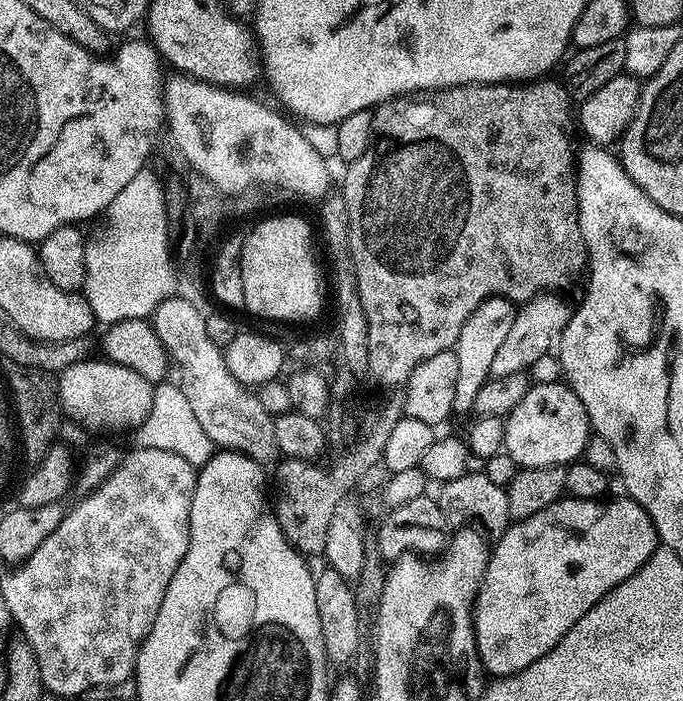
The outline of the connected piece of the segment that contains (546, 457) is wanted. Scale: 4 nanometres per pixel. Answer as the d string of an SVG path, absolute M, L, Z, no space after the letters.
M533 383L522 400L506 416L504 421L504 451L510 454L510 458L514 458L514 462L520 468L567 466L583 457L589 435L590 425L586 406L582 406L578 394L574 394L567 383Z

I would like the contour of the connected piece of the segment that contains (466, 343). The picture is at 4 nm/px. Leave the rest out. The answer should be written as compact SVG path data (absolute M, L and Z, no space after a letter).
M495 294L487 296L466 318L454 345L458 362L458 382L454 386L453 409L468 408L476 398L478 390L492 376L494 358L502 346L502 341L506 338L506 333L510 331L510 326L514 326L517 311L517 305L507 296Z

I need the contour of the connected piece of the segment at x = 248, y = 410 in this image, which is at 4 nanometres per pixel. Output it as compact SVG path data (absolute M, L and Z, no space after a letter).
M173 295L158 305L150 320L171 363L180 371L179 388L217 449L241 452L262 466L275 465L281 450L274 436L274 417L262 408L255 391L238 383L226 370L224 353L217 344L210 342L205 313L200 311L197 305Z

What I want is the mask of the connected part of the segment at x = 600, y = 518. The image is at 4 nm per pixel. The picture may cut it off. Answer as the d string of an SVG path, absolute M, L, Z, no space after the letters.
M555 500L525 520L509 523L508 529L491 545L484 581L476 595L474 623L476 645L489 677L513 676L538 662L561 640L586 612L614 586L634 574L658 546L652 519L636 500Z

